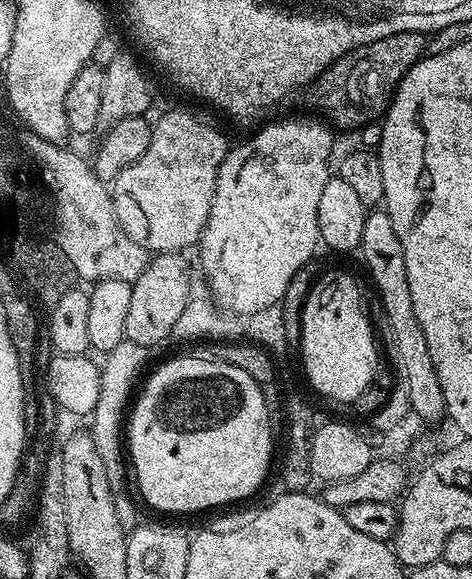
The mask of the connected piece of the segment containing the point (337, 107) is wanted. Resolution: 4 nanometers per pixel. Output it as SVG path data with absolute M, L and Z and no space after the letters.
M399 33L366 43L335 61L321 77L307 86L308 101L317 109L315 112L324 113L320 114L323 120L337 130L358 131L363 125L379 122L383 118L406 71L410 71L410 67L414 67L414 63L425 53L426 37L422 33Z

